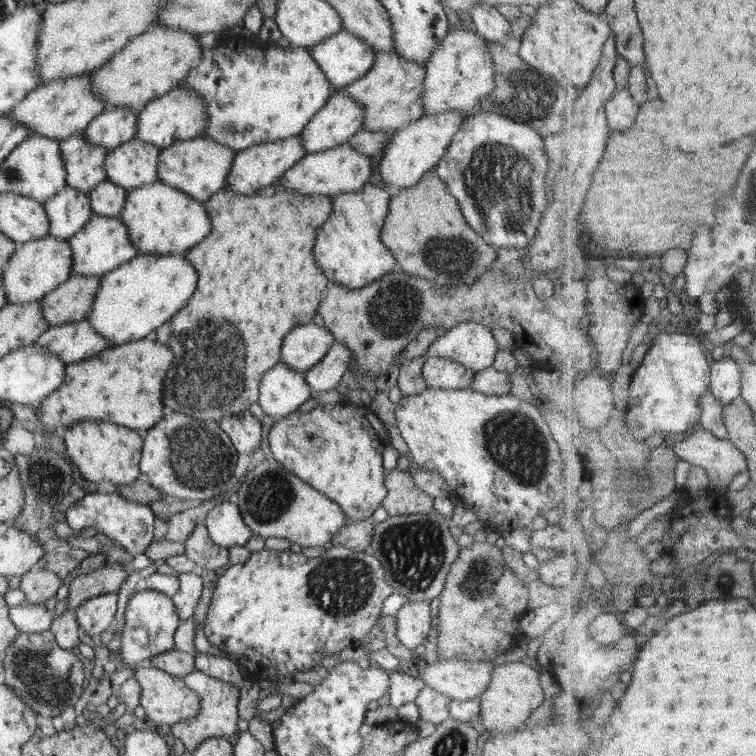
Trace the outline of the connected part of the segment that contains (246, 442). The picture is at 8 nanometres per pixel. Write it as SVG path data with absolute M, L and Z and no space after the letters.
M248 410L240 416L226 416L218 423L221 434L229 440L237 453L253 454L260 447L262 441L262 424Z

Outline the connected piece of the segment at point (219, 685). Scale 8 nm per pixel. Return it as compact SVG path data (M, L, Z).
M194 670L184 677L184 684L194 690L200 698L200 711L196 717L174 723L172 726L168 726L170 732L180 738L184 743L185 749L188 752L193 753L198 745L202 741L212 737L227 737L234 739L238 733L238 700L240 696L240 688L228 684L228 682L222 682L218 678L212 678L200 670Z

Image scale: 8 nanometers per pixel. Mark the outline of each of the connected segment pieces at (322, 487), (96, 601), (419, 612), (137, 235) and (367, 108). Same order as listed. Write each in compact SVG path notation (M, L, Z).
M345 400L336 406L318 405L312 409L316 409L316 412L310 412L310 418L320 420L314 424L320 426L318 430L322 430L322 448L304 456L292 454L292 460L288 460L288 471L292 470L296 476L336 502L348 522L371 518L388 492L382 464L388 443L385 426L376 420L368 406Z
M118 592L102 594L102 596L82 602L74 610L78 624L92 639L98 640L104 630L110 630L113 626L116 610L118 610L117 600Z
M425 600L422 603L410 603L407 602L400 608L395 615L396 620L396 638L408 647L410 650L419 647L422 644L426 644L427 636L432 633L431 626L433 619L430 617L430 600Z
M158 180L129 190L118 217L124 222L128 238L138 254L185 254L206 238L212 229L204 203Z
M376 50L376 57L370 70L358 80L341 88L342 92L346 92L352 100L362 104L365 116L361 130L393 135L402 126L418 120L424 114L419 101L425 72L426 64L414 64L410 60L404 60L396 52Z

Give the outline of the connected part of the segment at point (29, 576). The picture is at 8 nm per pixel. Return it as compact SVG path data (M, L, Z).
M46 569L28 571L21 577L20 589L24 592L25 602L44 604L52 598L61 587L62 581L58 576Z

